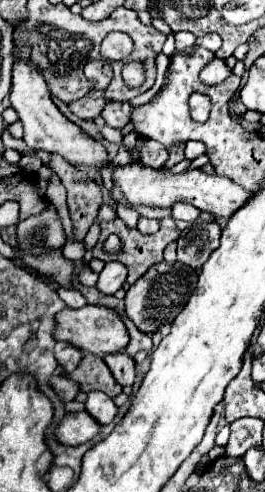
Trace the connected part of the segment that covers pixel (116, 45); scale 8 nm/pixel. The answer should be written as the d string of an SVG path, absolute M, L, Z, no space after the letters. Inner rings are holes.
M112 32L102 42L102 56L108 60L122 60L128 58L132 52L132 40L130 36L122 32Z

